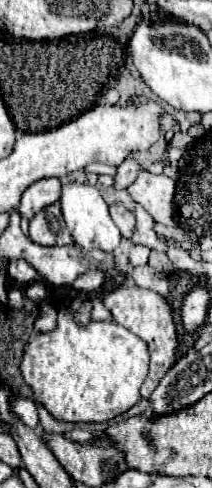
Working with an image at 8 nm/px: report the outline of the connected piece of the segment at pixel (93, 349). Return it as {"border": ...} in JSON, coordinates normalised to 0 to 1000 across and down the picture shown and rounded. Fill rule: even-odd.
{"border":[[[288,633],[269,670],[250,678],[156,678],[137,686],[99,740],[99,764],[118,785],[156,797],[165,822],[259,859],[325,867],[486,867],[590,846],[656,822],[665,785],[703,764],[703,723],[684,699],[665,699],[608,674],[533,658],[429,658],[410,666],[373,666],[344,658],[344,641],[325,633]]]}

